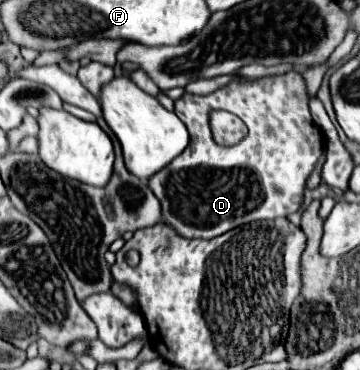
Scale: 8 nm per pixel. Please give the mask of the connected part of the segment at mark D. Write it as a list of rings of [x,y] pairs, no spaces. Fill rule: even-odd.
[[[286,72],[282,76],[266,76],[258,80],[232,82],[230,86],[212,92],[210,96],[184,94],[174,102],[174,114],[186,124],[190,132],[188,148],[170,166],[162,168],[150,178],[150,188],[162,204],[162,216],[184,238],[216,238],[232,228],[238,228],[256,220],[288,218],[300,210],[304,184],[312,174],[314,166],[324,154],[326,138],[322,128],[312,120],[310,114],[310,92],[304,78],[298,72]],[[210,110],[234,112],[248,126],[246,142],[236,146],[216,146],[208,126]]]

